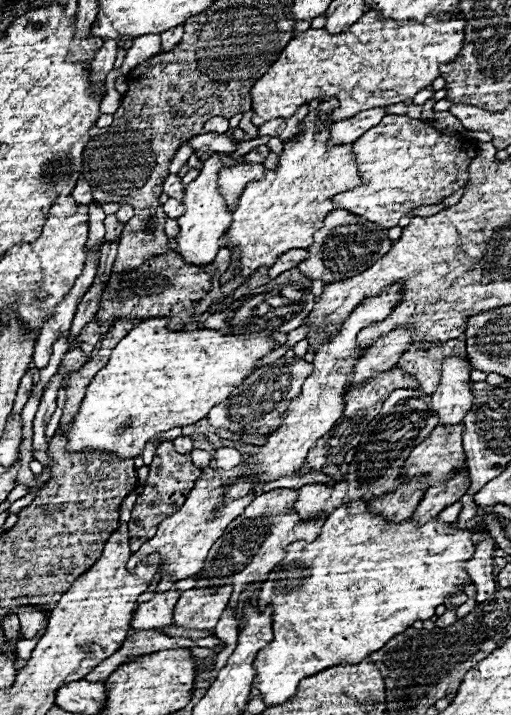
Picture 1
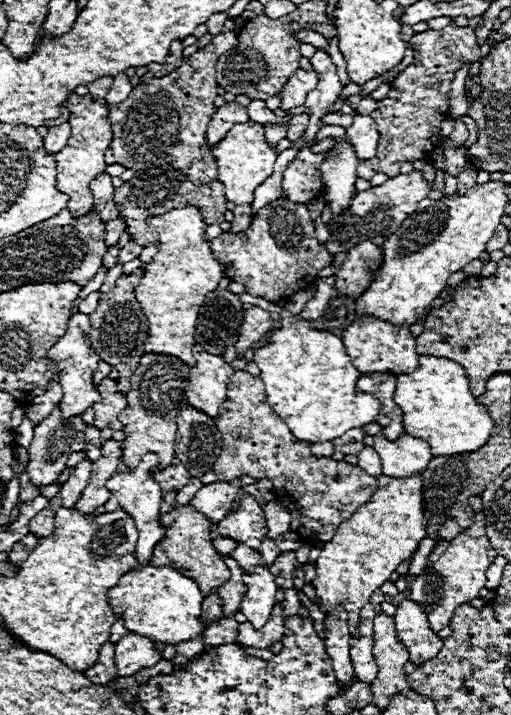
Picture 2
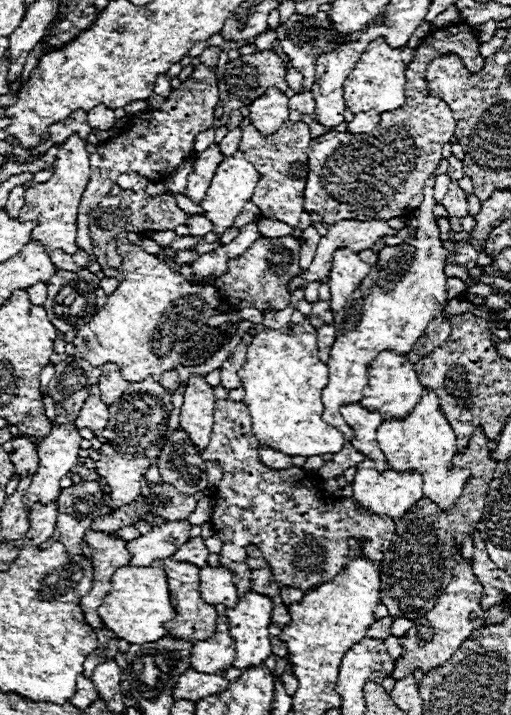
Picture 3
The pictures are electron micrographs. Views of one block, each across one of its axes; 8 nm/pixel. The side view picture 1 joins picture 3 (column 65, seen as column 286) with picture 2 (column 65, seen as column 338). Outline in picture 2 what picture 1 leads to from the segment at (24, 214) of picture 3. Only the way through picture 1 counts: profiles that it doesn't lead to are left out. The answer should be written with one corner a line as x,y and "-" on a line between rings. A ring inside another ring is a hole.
72,94
68,100
68,108
72,112
70,124
72,124
72,136
68,144
56,154
56,170
58,170
58,190
66,192
70,196
68,210
74,218
88,214
94,208
94,196
90,192
90,182
104,172
104,152
110,148
112,142
112,124
108,120
108,102
92,98
88,94
78,96

